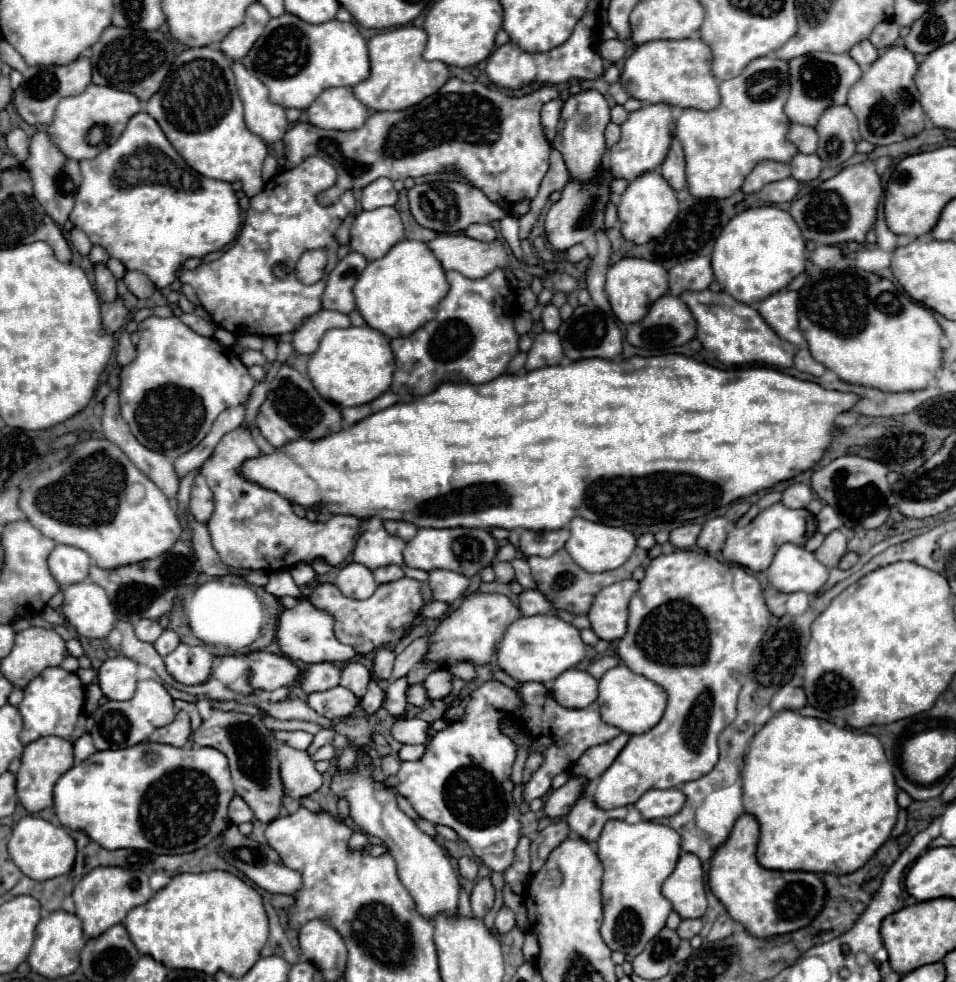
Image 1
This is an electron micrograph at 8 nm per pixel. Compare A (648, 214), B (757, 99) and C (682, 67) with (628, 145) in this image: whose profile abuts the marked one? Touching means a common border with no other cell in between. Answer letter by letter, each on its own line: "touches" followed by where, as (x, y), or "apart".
A: touches (643, 173)
B: touches (673, 124)
C: touches (662, 102)

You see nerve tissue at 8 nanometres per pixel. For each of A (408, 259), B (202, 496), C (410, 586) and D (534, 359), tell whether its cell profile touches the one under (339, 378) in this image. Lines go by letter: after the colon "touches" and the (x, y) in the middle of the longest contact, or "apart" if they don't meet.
A: touches (378, 330)
B: apart
C: apart
D: apart

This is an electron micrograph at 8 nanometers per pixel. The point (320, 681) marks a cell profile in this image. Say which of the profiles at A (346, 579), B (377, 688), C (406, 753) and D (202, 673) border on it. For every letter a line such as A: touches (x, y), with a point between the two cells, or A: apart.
A: apart
B: apart
C: apart
D: apart

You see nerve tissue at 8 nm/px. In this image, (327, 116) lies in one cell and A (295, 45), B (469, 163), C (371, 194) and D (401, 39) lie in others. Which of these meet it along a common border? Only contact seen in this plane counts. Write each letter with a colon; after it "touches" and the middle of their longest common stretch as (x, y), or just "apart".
A: touches (324, 90)
B: touches (337, 129)
C: apart
D: touches (361, 101)

